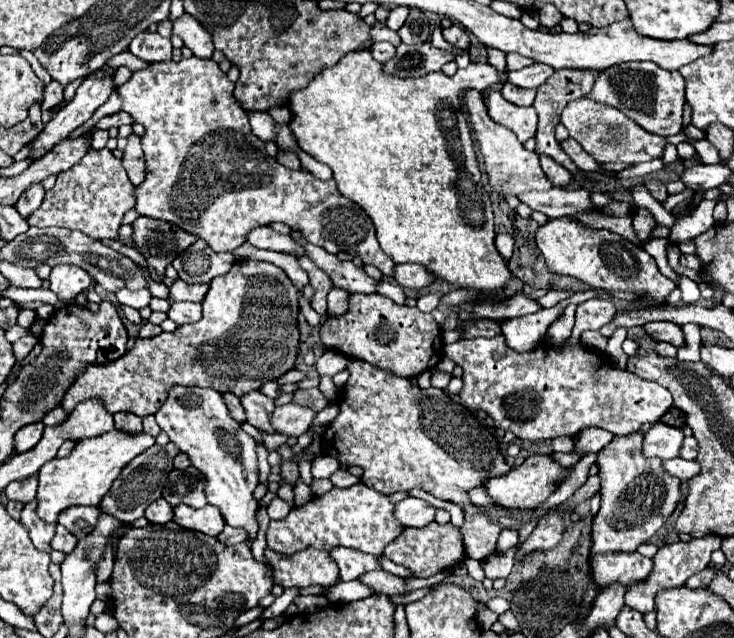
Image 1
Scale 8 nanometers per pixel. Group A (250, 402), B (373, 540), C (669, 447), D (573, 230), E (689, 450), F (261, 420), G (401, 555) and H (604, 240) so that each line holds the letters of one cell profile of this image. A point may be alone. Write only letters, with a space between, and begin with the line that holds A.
A F
B
C
D H
E
G

